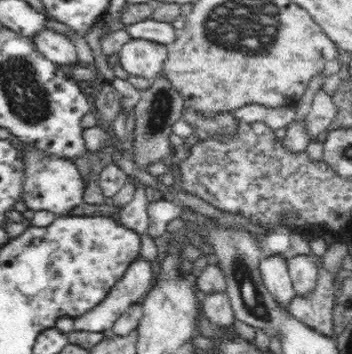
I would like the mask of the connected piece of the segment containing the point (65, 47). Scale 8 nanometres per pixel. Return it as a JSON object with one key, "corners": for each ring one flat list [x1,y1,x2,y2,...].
{"corners":[[55,25,44,27,40,33,32,37,32,41,45,58,61,64,79,63,76,49,70,39,55,29]]}

